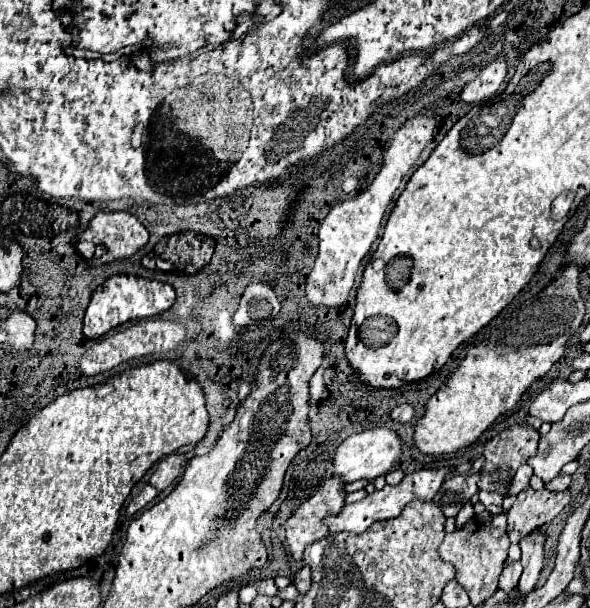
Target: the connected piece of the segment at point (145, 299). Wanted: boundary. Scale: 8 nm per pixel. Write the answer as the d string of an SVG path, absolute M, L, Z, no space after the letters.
M113 275L93 291L89 307L85 311L83 333L89 339L97 339L121 323L159 315L165 309L169 309L173 303L175 303L175 289L169 283L151 281L135 275Z

